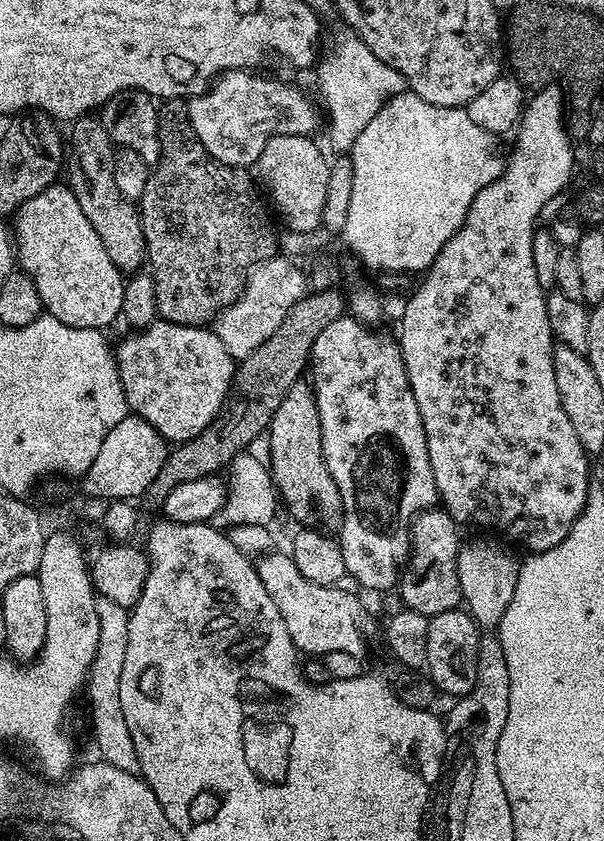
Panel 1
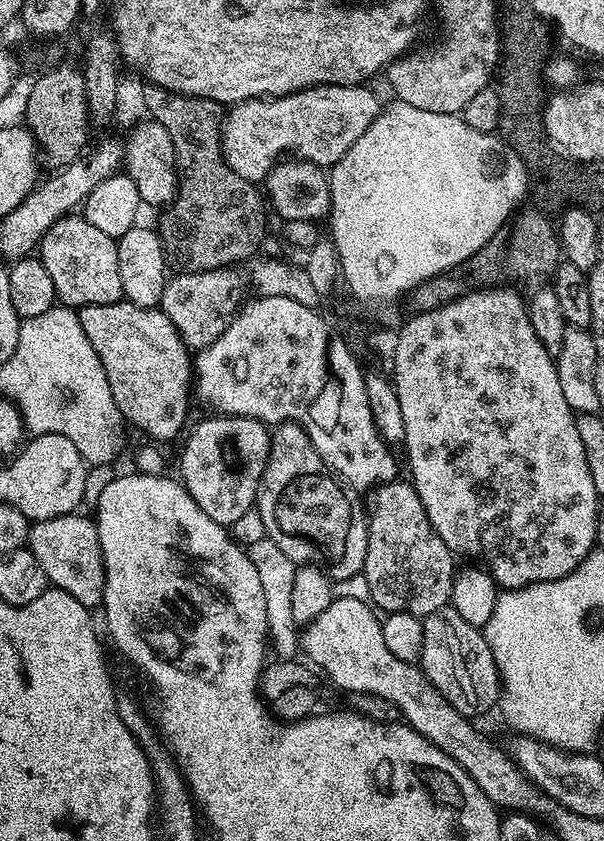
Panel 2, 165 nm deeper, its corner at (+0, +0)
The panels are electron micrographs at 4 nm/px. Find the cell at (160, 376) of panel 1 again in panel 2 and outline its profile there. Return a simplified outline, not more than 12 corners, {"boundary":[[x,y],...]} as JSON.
{"boundary":[[159,307],[78,315],[121,417],[185,427],[194,360]]}

